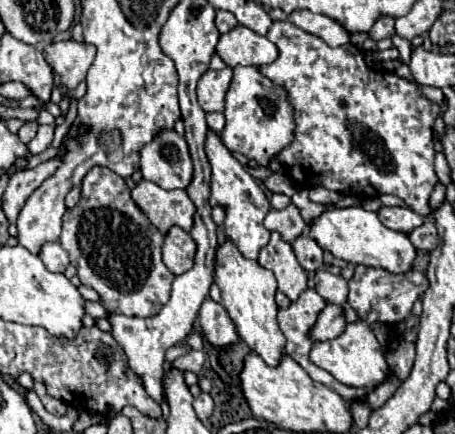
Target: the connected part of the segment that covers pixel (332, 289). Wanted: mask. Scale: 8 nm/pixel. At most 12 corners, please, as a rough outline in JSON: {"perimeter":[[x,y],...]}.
{"perimeter":[[317,270],[315,290],[331,304],[347,300],[347,280]]}

